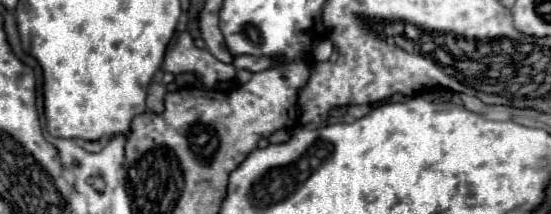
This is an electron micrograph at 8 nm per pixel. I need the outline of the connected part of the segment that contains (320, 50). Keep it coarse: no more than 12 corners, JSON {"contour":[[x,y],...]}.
{"contour":[[324,40],[316,46],[313,58],[316,62],[329,60],[333,45]]}

